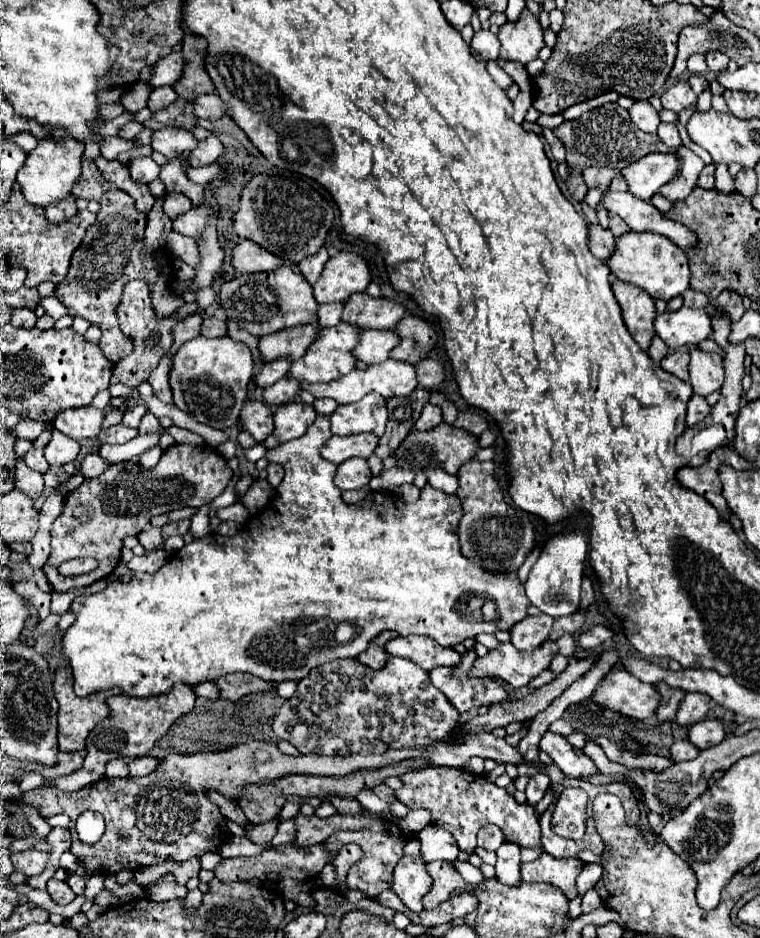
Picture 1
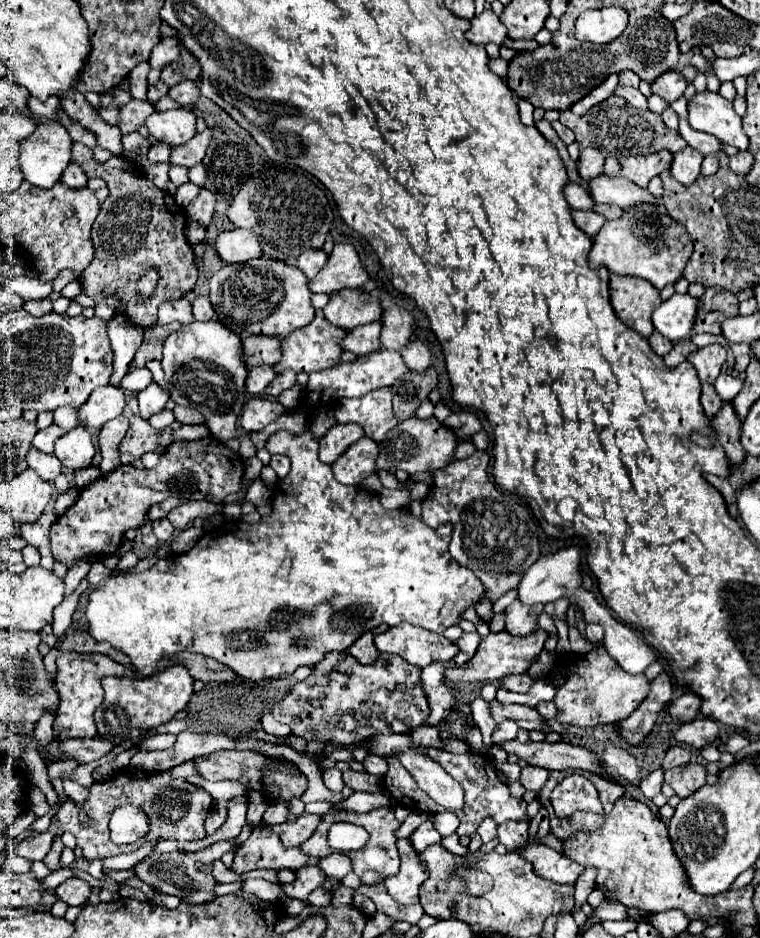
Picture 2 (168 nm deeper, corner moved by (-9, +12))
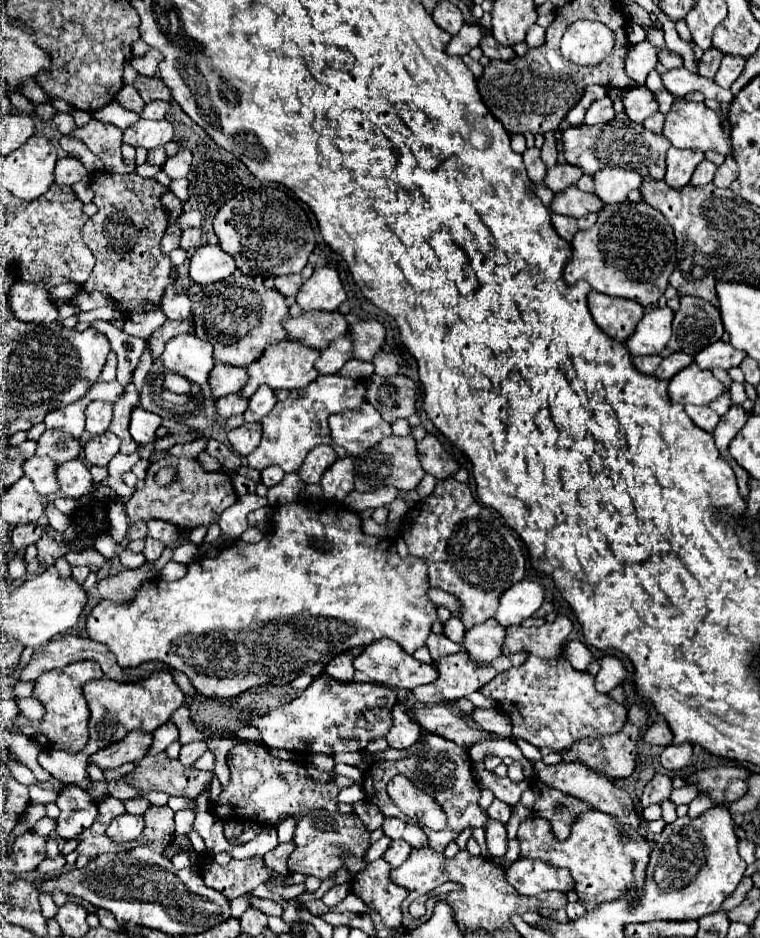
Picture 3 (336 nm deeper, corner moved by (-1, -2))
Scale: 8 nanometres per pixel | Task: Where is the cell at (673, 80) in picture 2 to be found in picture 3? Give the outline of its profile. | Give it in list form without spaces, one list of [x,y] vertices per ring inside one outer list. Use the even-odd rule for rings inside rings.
[[[629,88],[625,90],[625,112],[633,122],[643,122],[647,116],[655,114],[659,110],[659,104],[655,100],[655,94],[649,88]]]

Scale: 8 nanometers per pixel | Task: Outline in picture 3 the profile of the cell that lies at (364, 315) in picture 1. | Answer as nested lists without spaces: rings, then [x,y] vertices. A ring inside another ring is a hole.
[[[305,312],[299,318],[285,318],[285,330],[289,330],[291,340],[301,340],[307,346],[313,346],[317,350],[325,350],[333,340],[343,338],[349,334],[349,324],[341,312]]]

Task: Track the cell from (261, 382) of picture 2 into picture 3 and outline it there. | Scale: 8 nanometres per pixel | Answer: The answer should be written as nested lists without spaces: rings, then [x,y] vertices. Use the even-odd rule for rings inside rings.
[[[229,394],[217,402],[217,408],[221,410],[221,418],[229,418],[229,416],[243,414],[247,410],[247,404],[249,400],[243,398],[241,394]]]

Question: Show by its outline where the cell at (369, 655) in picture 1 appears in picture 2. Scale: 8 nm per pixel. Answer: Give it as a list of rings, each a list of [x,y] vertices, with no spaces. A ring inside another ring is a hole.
[[[373,632],[361,634],[349,648],[347,652],[359,662],[359,664],[373,664],[373,660],[379,658],[379,652],[373,644]]]

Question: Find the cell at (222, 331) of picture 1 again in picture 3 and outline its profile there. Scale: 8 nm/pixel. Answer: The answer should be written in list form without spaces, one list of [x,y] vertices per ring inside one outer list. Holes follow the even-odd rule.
[[[177,294],[177,296],[165,296],[161,298],[161,306],[159,306],[169,320],[187,320],[191,318],[191,300],[185,294]]]

